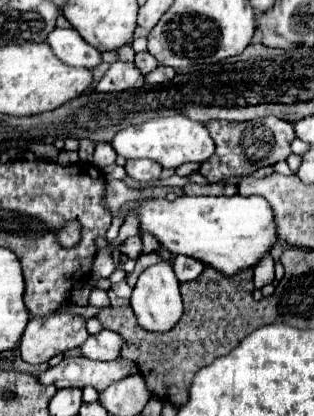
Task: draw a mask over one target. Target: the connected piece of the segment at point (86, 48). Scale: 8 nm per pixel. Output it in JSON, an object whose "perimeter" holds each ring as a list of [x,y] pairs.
{"perimeter":[[[55,28],[47,36],[47,44],[53,48],[55,56],[69,66],[83,66],[93,70],[97,64],[101,64],[101,54],[73,28]]]}

